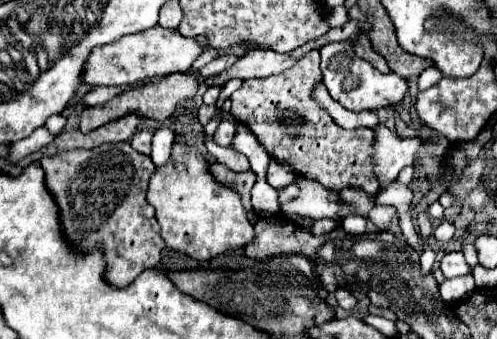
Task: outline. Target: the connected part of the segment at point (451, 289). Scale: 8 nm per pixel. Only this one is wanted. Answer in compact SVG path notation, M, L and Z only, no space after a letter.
M469 272L467 276L461 276L461 278L443 280L443 282L439 284L441 298L443 298L447 304L459 304L461 300L467 300L467 296L471 296L473 290L475 290L475 282L473 282L471 272Z

